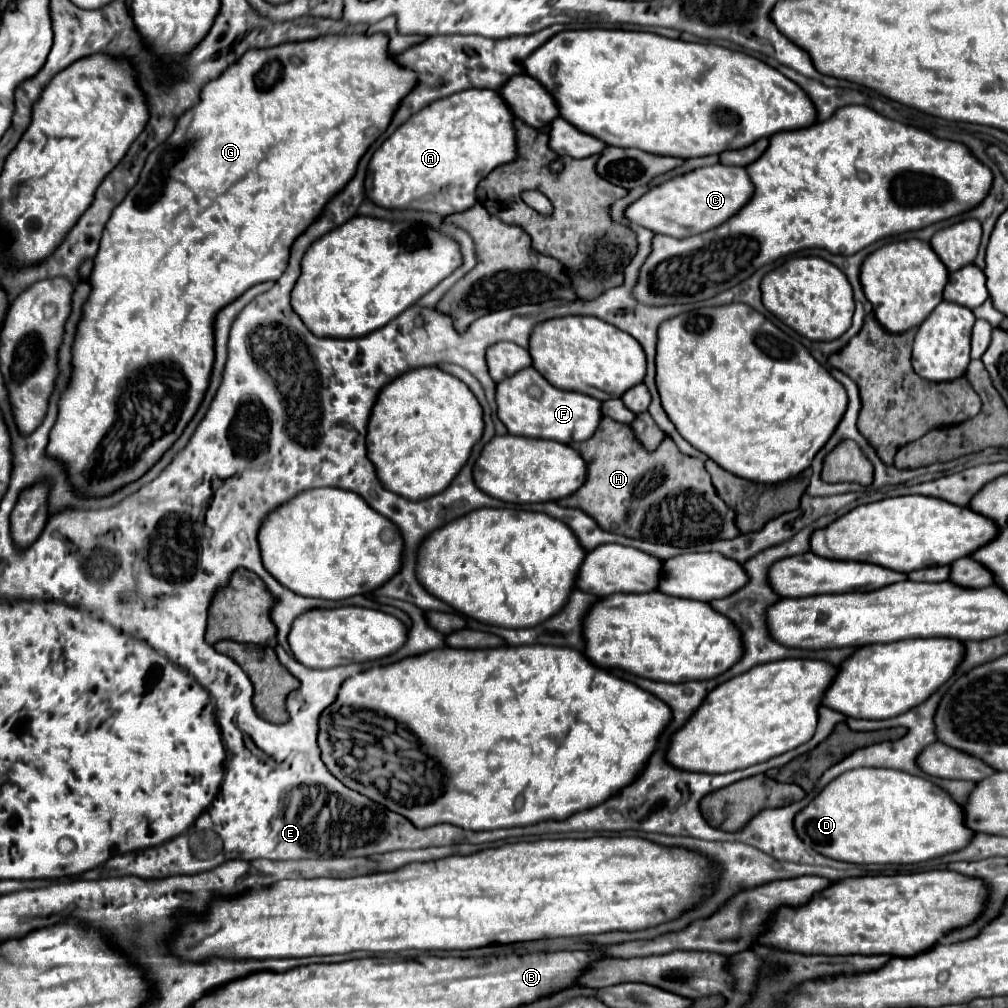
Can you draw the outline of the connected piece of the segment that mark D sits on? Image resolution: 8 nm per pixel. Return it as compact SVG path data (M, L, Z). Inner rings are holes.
M859 768L831 780L813 800L795 816L795 832L815 852L853 864L915 864L925 862L953 850L961 850L973 838L963 822L963 808L953 798L921 776L911 776L901 770Z

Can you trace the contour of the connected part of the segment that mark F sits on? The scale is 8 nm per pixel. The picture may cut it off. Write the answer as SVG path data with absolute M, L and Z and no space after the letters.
M533 366L515 372L511 378L505 378L497 384L497 416L515 436L531 436L531 438L547 438L559 440L563 444L581 442L593 436L601 420L601 402L579 394L567 392L551 386Z

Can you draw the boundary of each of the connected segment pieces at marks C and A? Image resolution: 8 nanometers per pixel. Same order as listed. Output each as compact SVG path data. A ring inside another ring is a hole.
M705 166L697 168L689 174L673 178L661 186L655 186L645 196L641 196L635 204L629 206L629 220L657 232L669 234L673 238L687 238L699 232L707 232L715 226L727 222L733 214L737 214L743 204L747 204L753 196L753 184L745 168L739 166Z
M473 88L469 92L457 92L439 102L433 102L431 106L413 114L405 124L401 124L373 154L365 180L367 198L385 208L413 208L437 212L443 216L471 208L475 204L475 190L481 178L485 178L497 166L517 158L513 122L515 114L507 108L507 102L499 90Z

